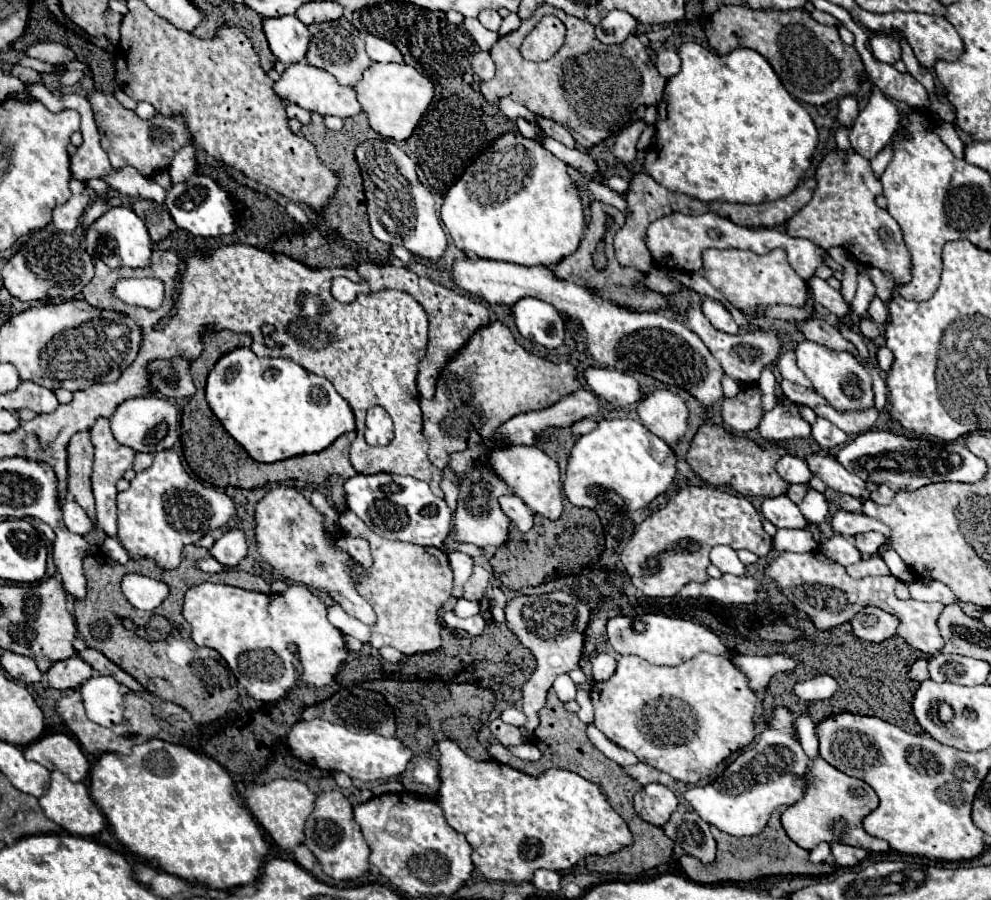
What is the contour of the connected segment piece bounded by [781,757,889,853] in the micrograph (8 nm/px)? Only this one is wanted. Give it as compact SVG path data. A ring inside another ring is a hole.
M817 757L811 761L811 767L807 771L807 787L805 787L803 799L799 803L787 807L781 813L781 825L783 825L785 833L799 847L803 847L807 851L817 847L821 841L827 841L827 843L837 841L837 843L845 843L845 845L863 847L867 851L887 853L889 845L877 837L871 837L861 825L863 817L869 815L877 805L879 805L879 799L867 783L837 771L827 761Z

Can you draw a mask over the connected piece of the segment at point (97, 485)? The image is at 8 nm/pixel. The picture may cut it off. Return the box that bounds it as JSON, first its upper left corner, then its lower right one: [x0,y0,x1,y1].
[91,419,135,537]

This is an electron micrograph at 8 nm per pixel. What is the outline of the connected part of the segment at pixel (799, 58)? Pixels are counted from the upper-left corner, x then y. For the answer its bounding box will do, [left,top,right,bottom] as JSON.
[705,5,863,105]

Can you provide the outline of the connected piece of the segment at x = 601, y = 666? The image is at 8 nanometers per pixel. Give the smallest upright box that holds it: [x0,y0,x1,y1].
[591,653,617,681]

